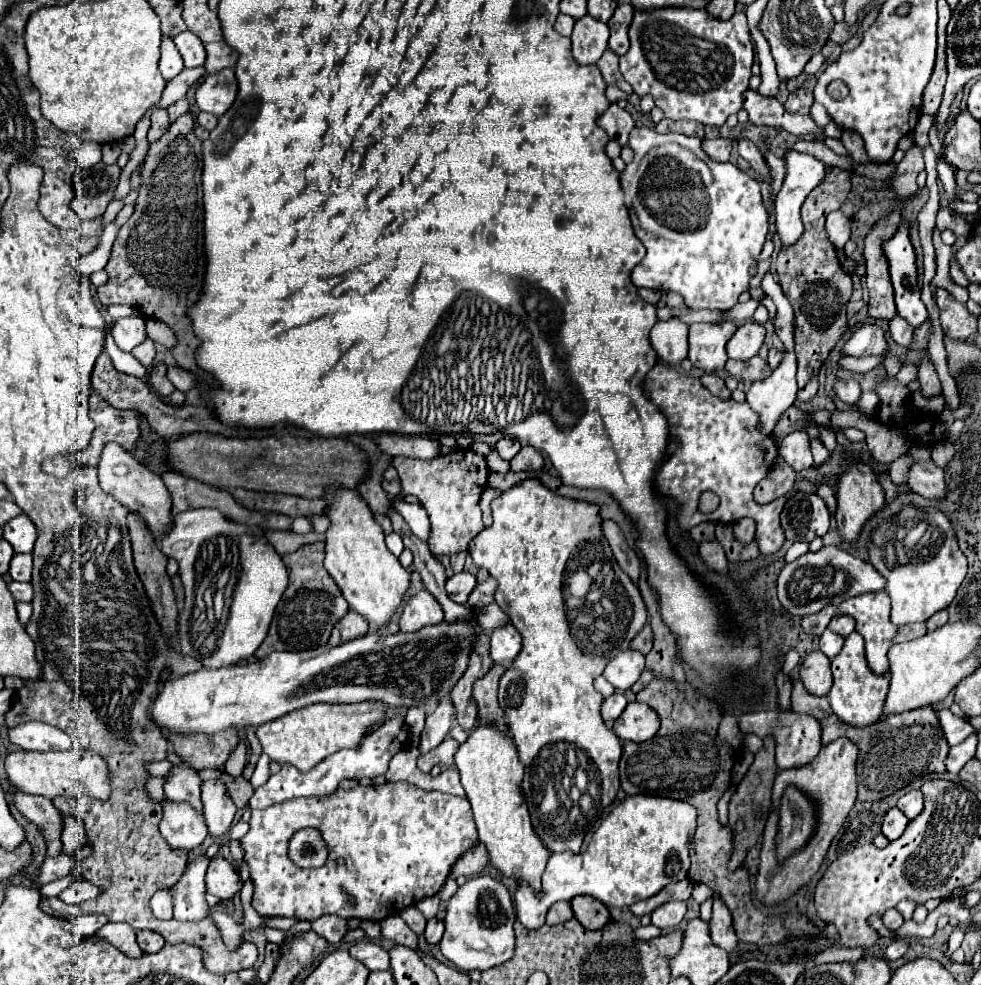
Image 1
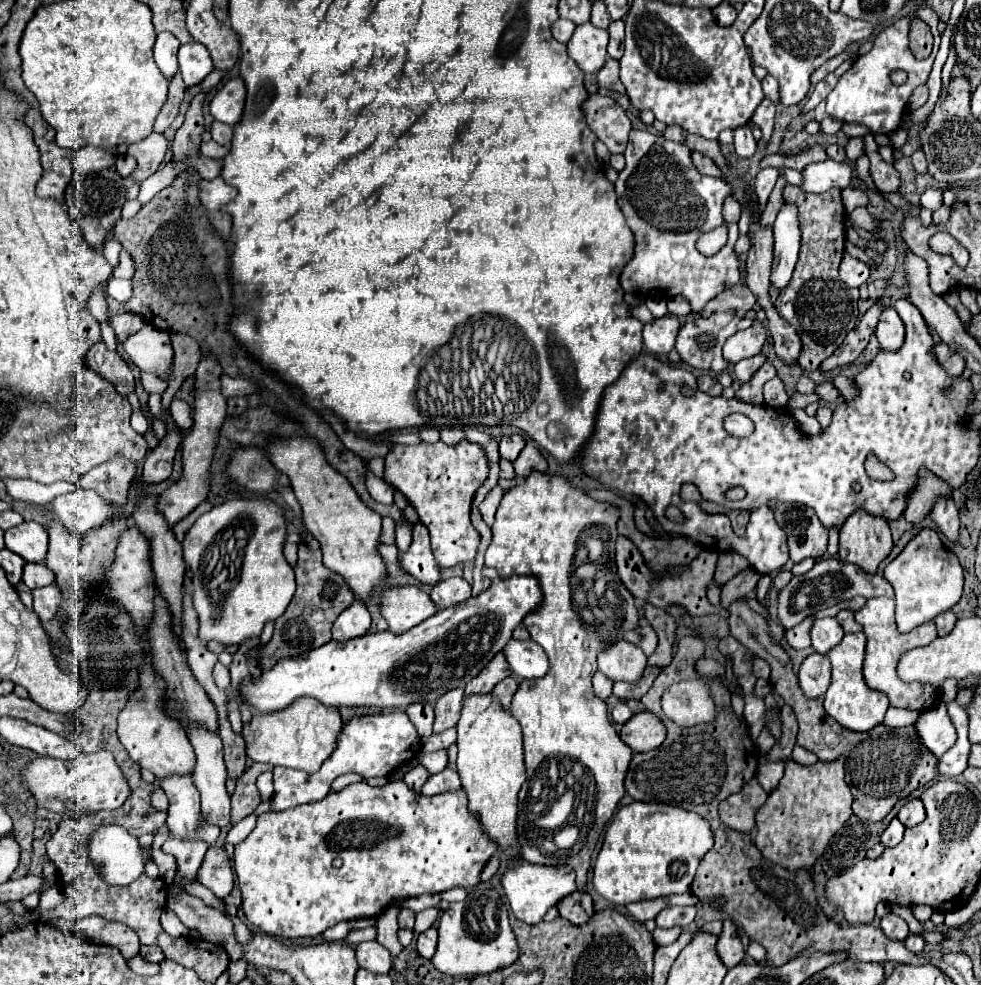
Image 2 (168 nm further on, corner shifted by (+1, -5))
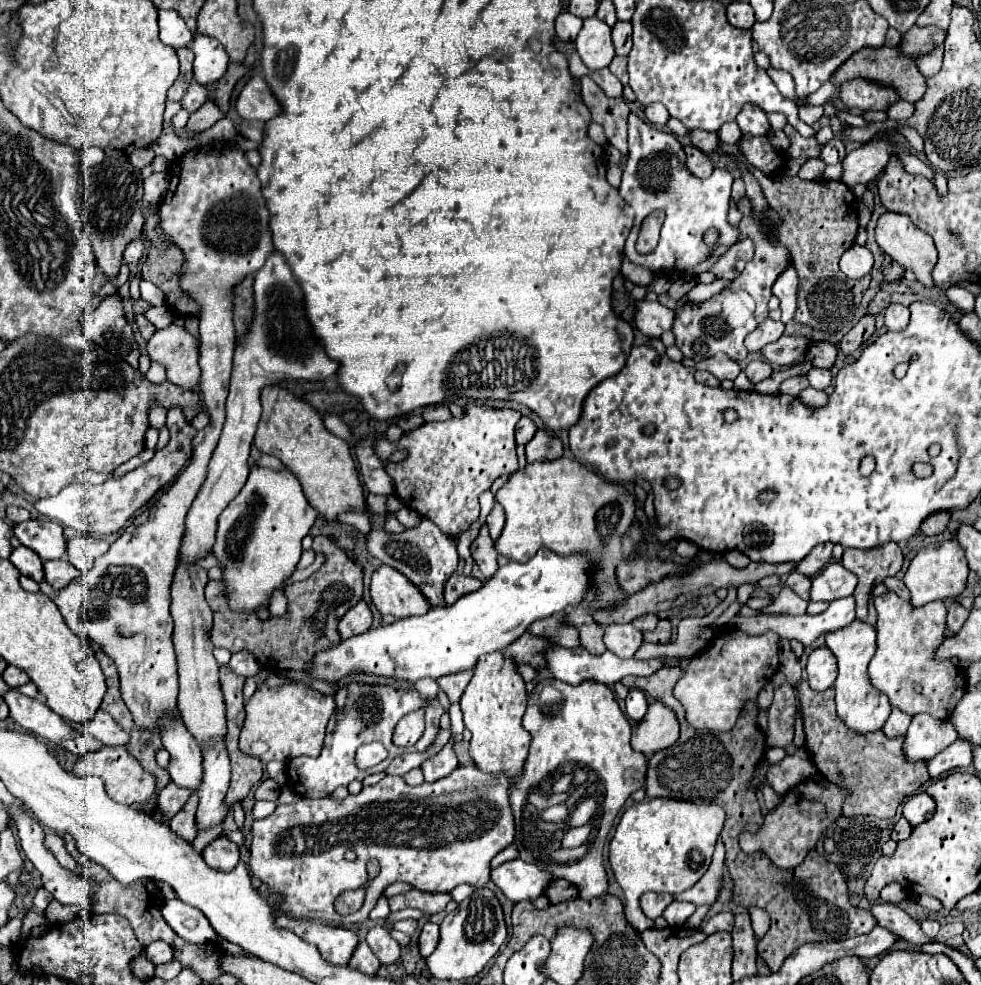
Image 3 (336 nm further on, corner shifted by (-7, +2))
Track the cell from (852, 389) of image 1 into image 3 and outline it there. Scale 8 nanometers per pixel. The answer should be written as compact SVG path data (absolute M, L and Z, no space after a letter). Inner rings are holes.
M811 368L811 370L807 372L807 378L809 378L809 384L811 384L815 390L825 390L825 388L831 386L831 382L833 382L831 370L821 370L821 368Z

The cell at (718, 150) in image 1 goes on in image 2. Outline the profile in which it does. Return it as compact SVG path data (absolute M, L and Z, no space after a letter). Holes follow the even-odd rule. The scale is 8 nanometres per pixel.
M691 153L691 161L693 161L693 165L697 167L697 171L699 173L703 173L703 175L713 175L713 177L721 177L721 169L719 167L715 167L715 163L711 161L711 159L707 159L705 155L699 155L699 153Z

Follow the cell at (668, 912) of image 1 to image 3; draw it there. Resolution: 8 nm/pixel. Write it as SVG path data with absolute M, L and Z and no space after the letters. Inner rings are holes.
M671 902L665 912L663 912L663 918L669 922L669 926L681 926L693 912L695 912L695 904L691 902Z

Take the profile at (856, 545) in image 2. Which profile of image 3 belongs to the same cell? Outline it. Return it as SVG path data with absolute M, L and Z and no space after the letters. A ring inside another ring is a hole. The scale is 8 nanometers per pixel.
M885 542L881 546L869 550L845 548L841 564L859 578L859 584L853 592L857 602L857 620L875 624L875 616L869 616L871 604L871 590L875 584L883 582L885 576L895 576L903 564L903 554L897 542Z

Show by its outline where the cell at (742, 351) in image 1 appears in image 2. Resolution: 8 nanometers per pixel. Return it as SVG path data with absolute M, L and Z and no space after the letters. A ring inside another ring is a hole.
M753 323L749 329L739 331L737 335L733 335L731 339L727 339L725 347L723 347L723 357L729 363L739 363L741 359L753 357L761 351L763 343L767 339L767 329L763 323Z

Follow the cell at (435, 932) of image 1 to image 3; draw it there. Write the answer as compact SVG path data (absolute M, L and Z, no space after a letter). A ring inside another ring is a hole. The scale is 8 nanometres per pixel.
M427 922L419 934L419 950L421 954L427 958L433 954L433 950L437 948L439 944L439 924L433 924L433 922Z

